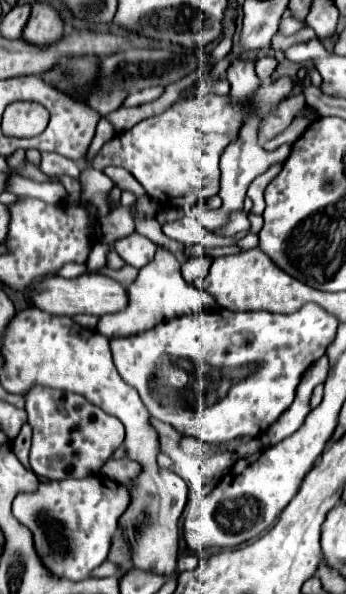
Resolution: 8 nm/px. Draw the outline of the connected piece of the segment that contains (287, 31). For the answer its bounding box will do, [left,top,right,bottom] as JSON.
[279,16,307,36]

